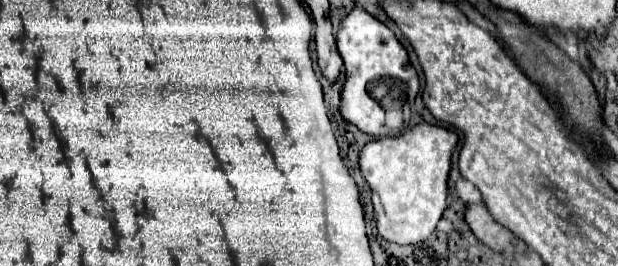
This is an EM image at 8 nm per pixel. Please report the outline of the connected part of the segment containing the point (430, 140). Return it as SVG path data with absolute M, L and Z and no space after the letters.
M417 124L395 138L371 140L359 156L361 172L373 192L373 212L379 234L397 244L417 244L429 238L447 208L451 154L459 136L437 124Z

